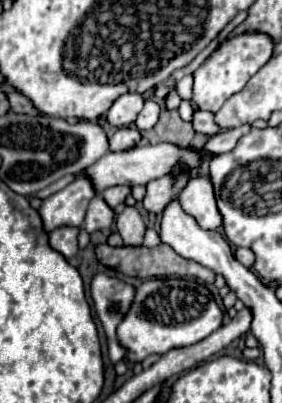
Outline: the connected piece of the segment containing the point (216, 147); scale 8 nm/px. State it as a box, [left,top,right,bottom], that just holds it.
[205,124,251,154]

